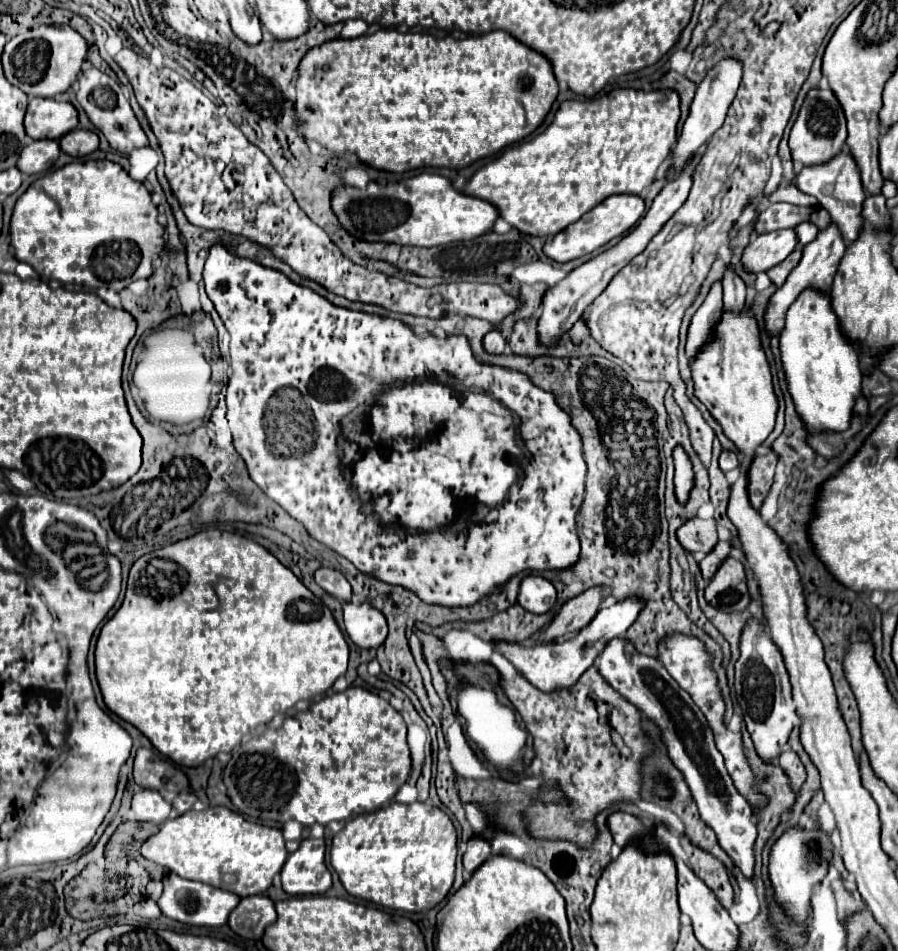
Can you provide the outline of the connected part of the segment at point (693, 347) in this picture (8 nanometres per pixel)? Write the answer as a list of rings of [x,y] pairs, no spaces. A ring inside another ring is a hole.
[[[715,281],[703,301],[703,305],[693,315],[693,321],[689,325],[687,333],[687,355],[693,359],[695,353],[699,353],[701,345],[709,339],[711,329],[719,323],[723,313],[723,293],[721,293],[721,281]]]

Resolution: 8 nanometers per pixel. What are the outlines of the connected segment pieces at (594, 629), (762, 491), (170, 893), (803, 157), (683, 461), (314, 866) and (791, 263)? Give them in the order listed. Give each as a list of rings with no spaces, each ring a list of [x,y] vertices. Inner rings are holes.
[[[625,599],[619,601],[615,605],[611,605],[609,609],[603,609],[601,613],[597,613],[597,617],[583,627],[577,635],[573,635],[567,641],[557,641],[557,643],[549,643],[549,645],[533,645],[533,647],[525,647],[525,645],[513,645],[513,643],[495,643],[493,649],[501,651],[513,665],[515,669],[529,681],[533,683],[537,689],[541,691],[557,691],[557,689],[565,689],[571,687],[573,683],[577,683],[577,679],[595,663],[595,659],[601,655],[601,649],[605,647],[605,641],[611,641],[615,637],[623,637],[627,627],[637,619],[639,611],[641,611],[641,601],[639,599]]]
[[[757,455],[749,465],[749,501],[755,509],[761,507],[763,499],[769,493],[769,487],[773,483],[773,473],[777,465],[777,455]]]
[[[169,873],[167,877],[163,877],[163,895],[159,897],[157,905],[163,915],[179,923],[195,925],[195,927],[221,927],[227,923],[229,913],[239,905],[239,897],[235,893],[205,885],[205,883],[189,881],[175,873]]]
[[[825,85],[809,89],[809,93],[801,105],[799,117],[795,119],[791,135],[789,135],[789,147],[791,147],[793,159],[801,161],[803,165],[825,163],[841,151],[841,147],[845,145],[845,139],[847,139],[845,113],[841,111],[841,103],[837,101],[835,93]]]
[[[677,447],[673,451],[673,459],[675,459],[675,495],[679,499],[679,503],[687,501],[687,495],[693,487],[693,469],[691,469],[691,461],[685,455],[685,451],[681,447]]]
[[[303,839],[281,869],[283,891],[289,895],[317,895],[331,887],[331,873],[325,865],[325,839]]]
[[[795,249],[795,251],[785,259],[785,261],[781,261],[781,265],[775,265],[773,269],[769,269],[769,271],[767,271],[769,279],[771,279],[777,287],[781,287],[781,285],[785,283],[787,275],[791,273],[791,269],[799,263],[799,259],[801,259],[801,249]]]

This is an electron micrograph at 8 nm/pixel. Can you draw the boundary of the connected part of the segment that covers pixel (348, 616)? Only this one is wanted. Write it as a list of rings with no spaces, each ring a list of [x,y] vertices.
[[[343,603],[345,631],[351,641],[361,649],[375,649],[387,637],[387,621],[381,611],[369,607],[367,603]]]

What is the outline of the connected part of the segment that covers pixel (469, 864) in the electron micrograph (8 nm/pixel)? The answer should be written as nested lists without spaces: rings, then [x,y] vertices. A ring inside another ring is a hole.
[[[473,835],[467,841],[467,851],[463,855],[463,867],[473,873],[491,855],[491,843],[483,835]]]

